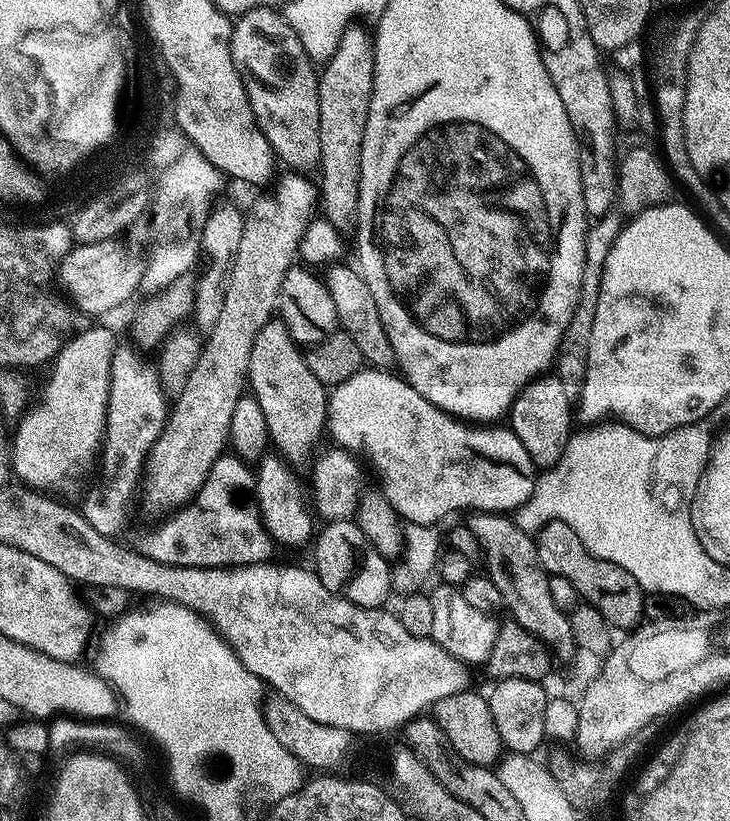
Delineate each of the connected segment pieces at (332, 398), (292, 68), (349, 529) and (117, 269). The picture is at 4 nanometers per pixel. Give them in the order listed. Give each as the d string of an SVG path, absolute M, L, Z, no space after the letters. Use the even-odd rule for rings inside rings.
M362 370L358 374L354 374L354 378L350 378L346 382L342 382L337 388L331 389L328 397L328 422L326 425L327 435L333 436L337 440L339 447L345 453L357 454L361 452L366 459L372 463L374 471L380 475L379 491L383 492L386 499L390 502L390 506L400 517L401 521L409 524L428 524L439 525L439 520L443 516L448 516L451 512L460 512L463 508L472 509L478 512L498 512L501 514L515 513L516 509L521 508L530 498L530 494L534 494L534 486L536 485L536 476L533 473L524 472L524 464L526 465L526 453L522 442L513 434L511 427L496 428L500 426L485 426L480 422L469 422L452 416L449 412L443 412L438 406L434 406L426 398L422 398L422 394L418 394L418 390L414 390L403 375L393 374L388 370Z
M255 8L243 13L232 25L232 61L244 79L244 89L256 115L256 125L266 134L270 146L276 151L281 165L289 164L296 174L308 174L319 169L320 143L318 142L318 72L314 61L306 54L298 34L284 21L276 8Z
M355 519L334 520L325 523L323 526L325 528L321 532L319 529L314 540L314 545L316 544L314 571L316 577L322 582L322 586L326 586L326 590L336 593L337 596L344 596L356 607L379 608L387 605L388 591L392 588L392 572L388 569L389 557L378 554L378 550L374 550L370 538L366 538L366 534L362 534L362 530L357 526Z
M124 238L114 240L103 240L93 244L77 243L69 250L63 263L60 264L59 277L63 289L71 297L73 303L82 312L87 312L89 317L96 318L103 312L112 312L115 308L120 308L136 291L140 288L140 283L146 280L146 260L142 255L139 256Z

